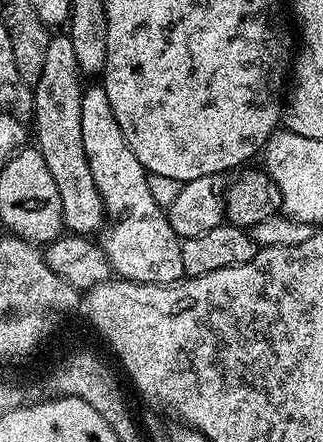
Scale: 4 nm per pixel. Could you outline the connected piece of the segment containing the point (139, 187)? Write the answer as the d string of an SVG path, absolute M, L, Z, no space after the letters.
M86 87L82 91L81 121L83 150L91 166L91 178L95 178L106 217L117 219L114 224L104 225L99 239L99 247L110 269L120 279L140 284L177 283L185 276L182 239L171 230L166 209L160 208L155 198L151 198L149 176L139 158L135 158L131 146L127 146L127 138L123 138L123 130L119 130L119 122L115 122L115 110L111 110L104 87Z

